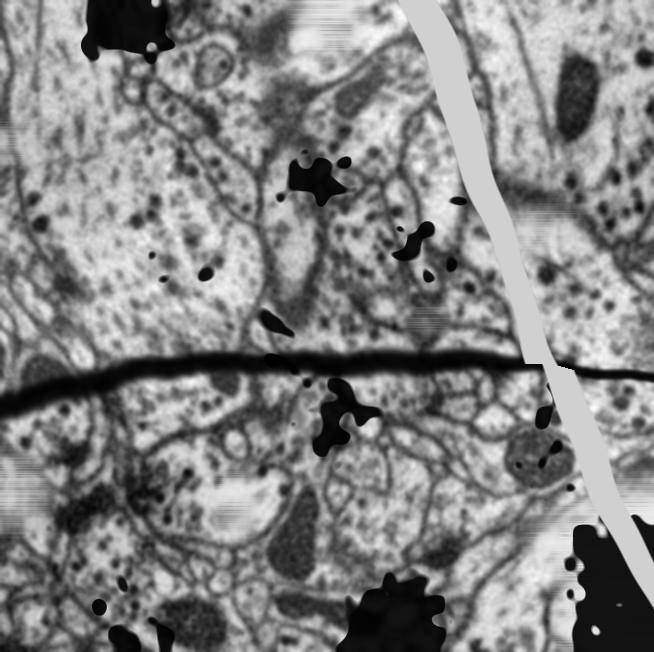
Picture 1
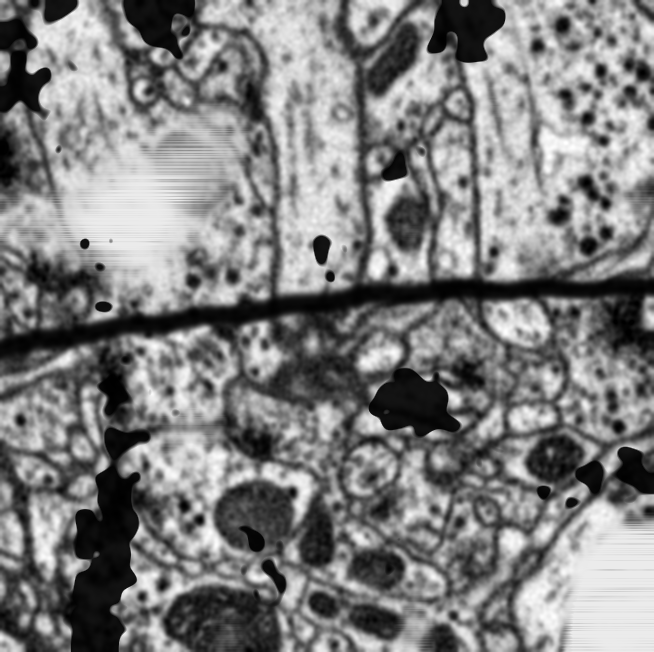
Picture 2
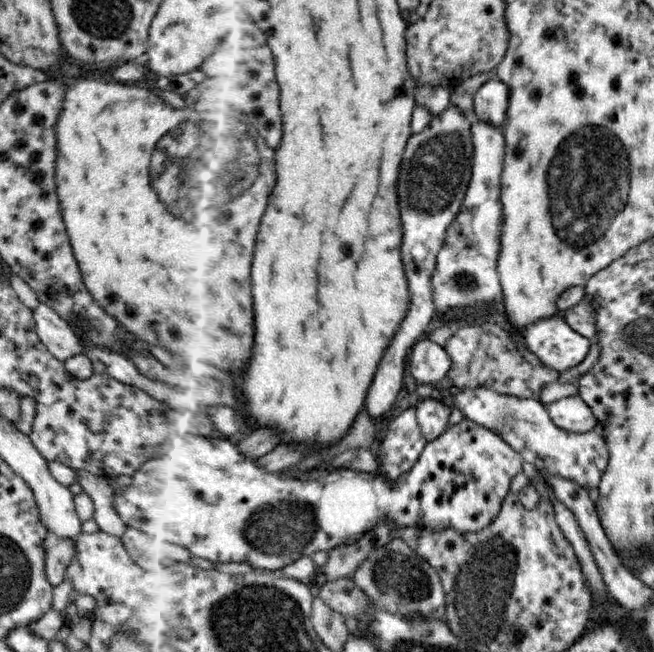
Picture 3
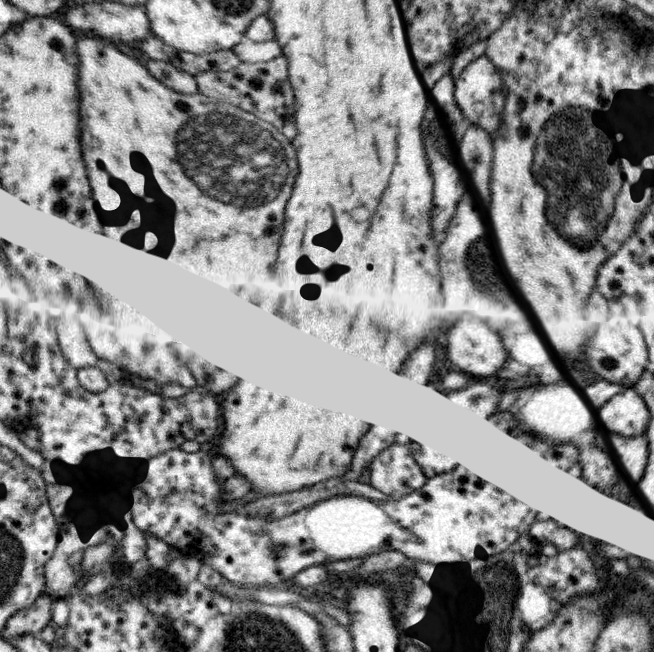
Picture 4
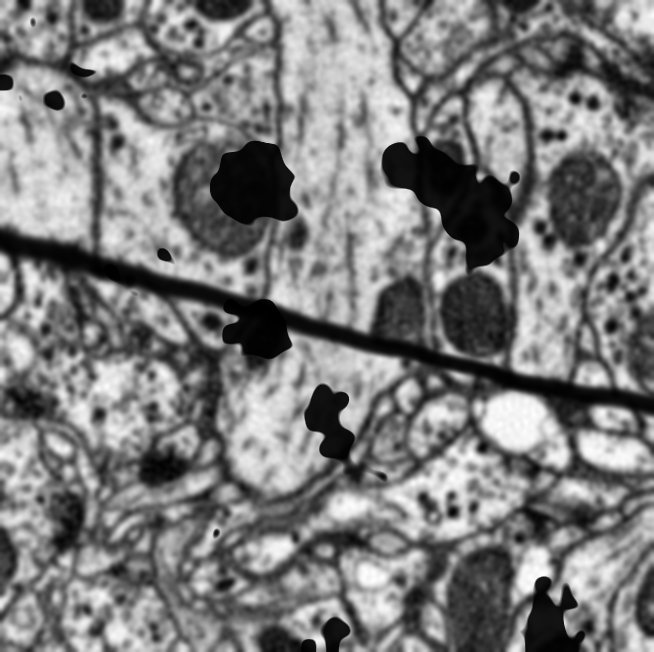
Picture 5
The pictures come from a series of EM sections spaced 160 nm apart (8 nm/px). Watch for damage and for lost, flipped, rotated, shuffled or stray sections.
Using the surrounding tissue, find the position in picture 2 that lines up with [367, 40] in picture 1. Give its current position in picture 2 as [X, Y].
[382, 25]

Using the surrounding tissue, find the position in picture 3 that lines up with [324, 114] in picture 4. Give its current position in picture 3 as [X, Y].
[314, 116]

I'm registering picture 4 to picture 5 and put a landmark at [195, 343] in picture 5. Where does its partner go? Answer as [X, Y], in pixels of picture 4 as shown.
[194, 388]

